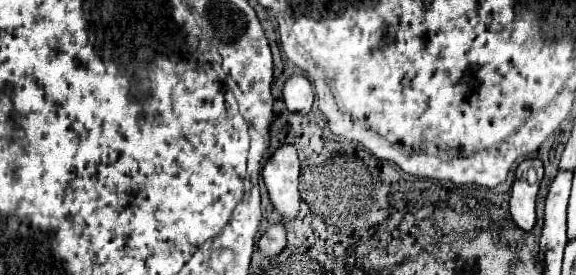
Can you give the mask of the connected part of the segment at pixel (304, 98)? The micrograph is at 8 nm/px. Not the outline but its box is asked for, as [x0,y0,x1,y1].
[284,75,314,113]

